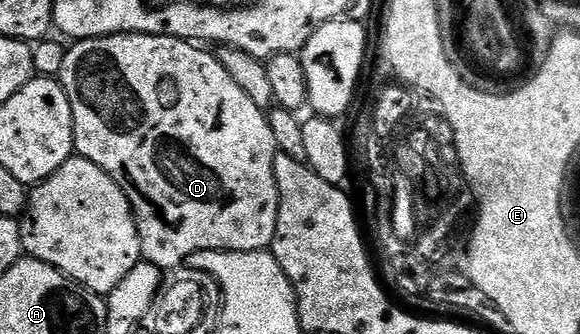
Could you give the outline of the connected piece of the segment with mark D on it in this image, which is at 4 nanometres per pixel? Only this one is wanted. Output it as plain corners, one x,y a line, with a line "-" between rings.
114,33
108,37
85,37
76,40
70,46
65,55
65,63
61,67
57,78
63,90
67,93
67,98
71,104
73,111
73,135
75,136
75,153
80,157
89,159
93,163
97,163
105,170
109,170
113,180
119,184
125,191
125,195
129,199
132,209
135,211
135,222
137,223
137,231
139,232
139,242
141,243
141,251
143,252
142,260
149,261
153,265
159,266
160,270
175,269
183,260
194,258
195,254
204,251
267,251
271,248
271,240
275,237
277,231
277,219
279,218
279,192
277,191
277,179
275,178
275,154
277,146
275,146
275,129
267,122
264,106
253,103
253,99
245,93
237,83
237,79
233,79
231,72
225,68
222,60
218,56
215,57
211,53
206,53
206,48
200,47
198,44
190,41
183,41
180,37
162,37
161,35
153,35
152,33

